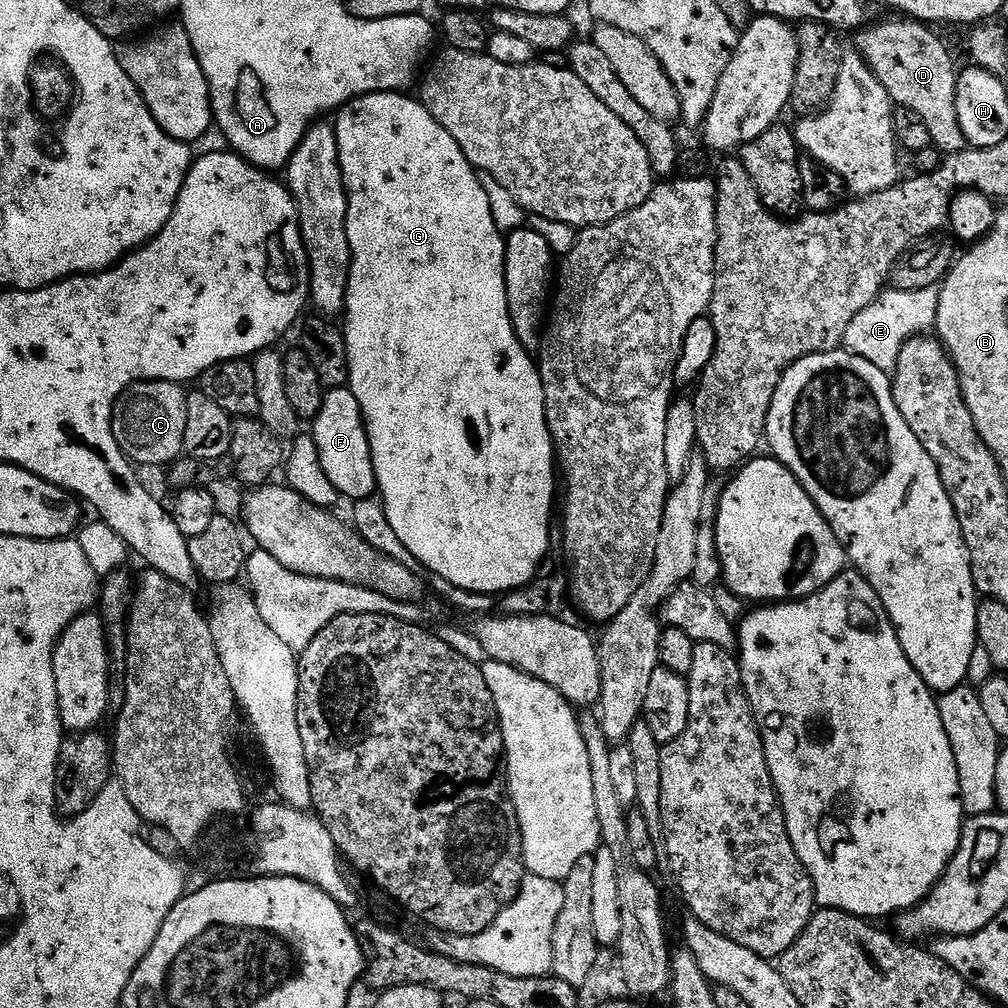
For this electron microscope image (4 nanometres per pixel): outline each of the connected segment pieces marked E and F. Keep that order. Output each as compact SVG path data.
M934 284L925 288L915 288L912 292L899 286L893 288L893 292L881 292L878 299L870 302L866 310L862 310L862 314L854 317L854 322L846 326L843 343L847 351L866 358L866 362L874 362L878 370L889 374L895 373L902 348L908 340L923 337L927 328L935 329L940 297L940 289Z
M345 386L325 391L322 410L311 425L310 435L317 444L322 470L345 501L348 499L348 502L355 502L377 495L376 471L368 430L364 426L364 415L358 406L358 398L354 398L351 388Z

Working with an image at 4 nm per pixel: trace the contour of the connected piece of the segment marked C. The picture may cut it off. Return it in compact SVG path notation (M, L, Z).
M145 380L138 384L131 384L122 393L118 406L112 409L112 429L114 438L120 442L120 447L127 454L133 465L164 464L171 465L181 458L186 438L186 406L188 392L181 385L171 384L169 380Z

